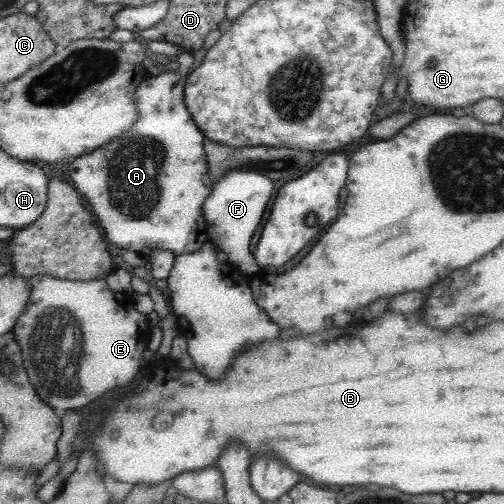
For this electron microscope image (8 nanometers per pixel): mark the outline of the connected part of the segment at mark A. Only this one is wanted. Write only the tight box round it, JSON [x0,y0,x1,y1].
[69,72,215,256]

